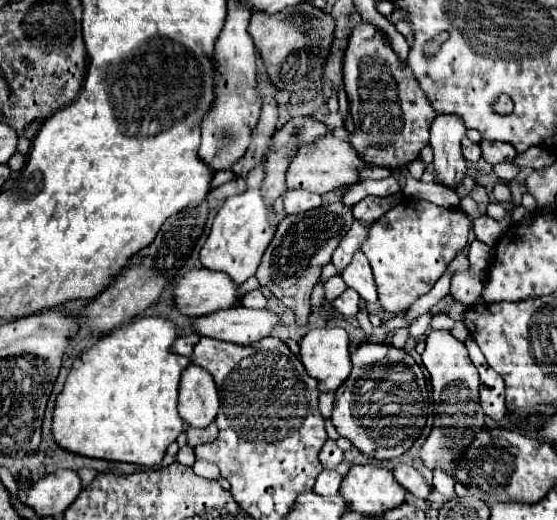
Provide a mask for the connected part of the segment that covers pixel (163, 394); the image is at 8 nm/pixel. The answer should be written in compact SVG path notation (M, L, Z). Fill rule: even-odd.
M140 318L100 338L76 358L54 408L56 444L88 458L158 466L166 448L184 430L176 402L180 374L190 360L170 352L176 338L170 320Z

